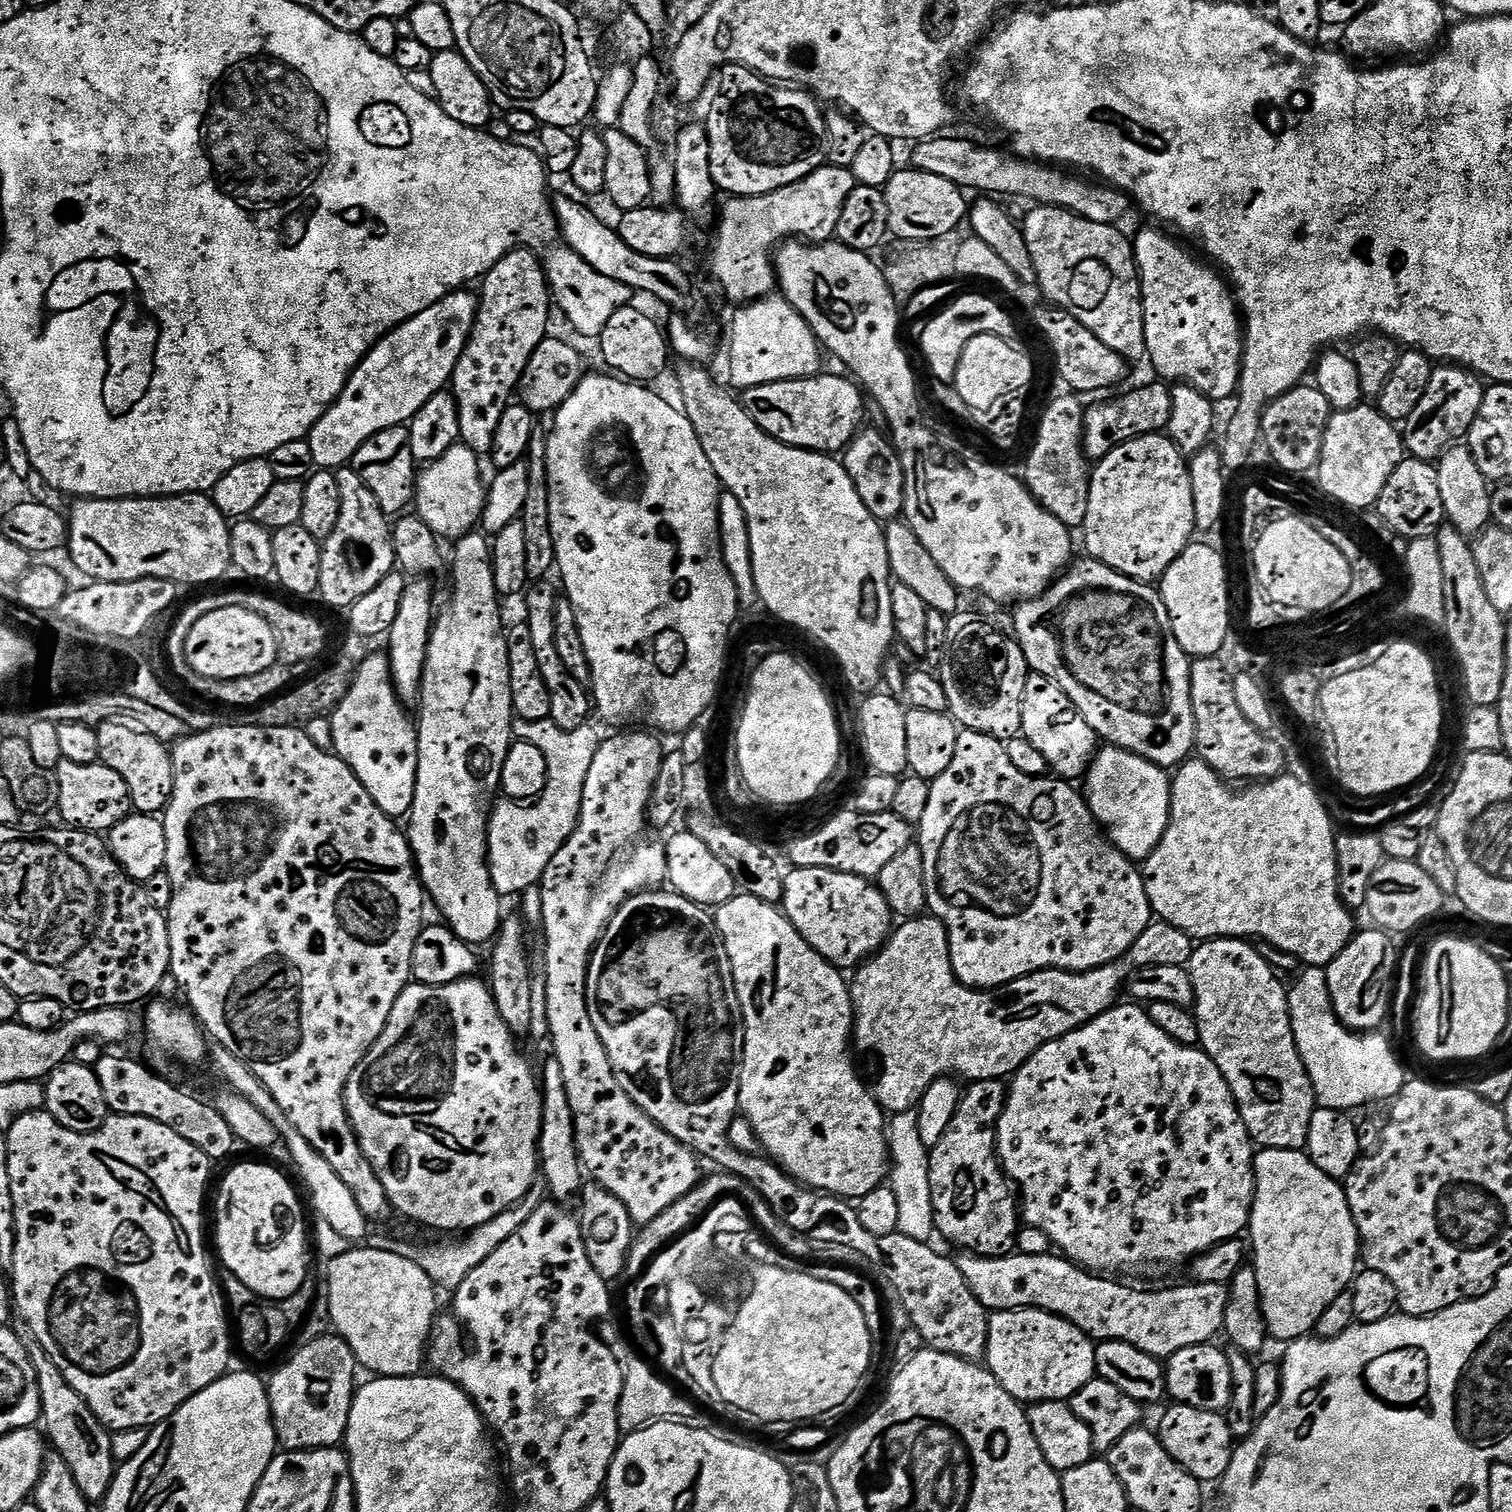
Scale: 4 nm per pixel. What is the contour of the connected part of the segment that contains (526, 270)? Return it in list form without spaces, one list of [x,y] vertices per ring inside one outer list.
[[[516,248],[513,252],[507,252],[483,277],[483,284],[484,289],[479,289],[478,292],[476,321],[450,381],[450,391],[456,398],[458,410],[459,443],[474,450],[481,458],[487,457],[492,451],[502,414],[517,395],[526,362],[530,362],[530,354],[534,354],[537,346],[549,335],[548,304],[550,308],[550,289],[548,278],[544,275],[544,266],[540,263],[539,255],[528,248]]]

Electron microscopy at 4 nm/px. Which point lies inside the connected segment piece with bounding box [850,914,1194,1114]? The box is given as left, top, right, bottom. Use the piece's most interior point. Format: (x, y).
(914, 1022)

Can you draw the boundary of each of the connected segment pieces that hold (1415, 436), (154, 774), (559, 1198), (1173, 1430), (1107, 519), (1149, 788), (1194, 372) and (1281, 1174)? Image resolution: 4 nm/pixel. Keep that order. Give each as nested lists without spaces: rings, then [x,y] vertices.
[[[1459,366],[1433,367],[1430,386],[1422,394],[1422,402],[1402,424],[1402,439],[1407,455],[1413,460],[1439,461],[1447,448],[1467,437],[1474,418],[1484,401],[1486,384],[1475,372]]]
[[[109,722],[99,725],[97,731],[99,763],[117,774],[122,774],[130,790],[133,809],[140,814],[160,814],[167,808],[174,790],[172,754],[169,745],[150,734],[142,734],[125,724]]]
[[[548,1058],[542,1068],[542,1126],[540,1127],[540,1168],[542,1180],[557,1202],[569,1202],[581,1195],[582,1165],[580,1151],[576,1149],[574,1114],[570,1110],[570,1098],[566,1098],[566,1078],[562,1078],[562,1066],[555,1058]]]
[[[1173,1403],[1160,1420],[1158,1435],[1166,1454],[1185,1468],[1195,1480],[1219,1482],[1224,1479],[1234,1451],[1234,1437],[1227,1419],[1221,1413],[1194,1406]]]
[[[1167,434],[1136,436],[1102,457],[1091,469],[1088,481],[1086,522],[1082,529],[1087,555],[1134,580],[1159,581],[1174,558],[1194,540],[1194,494],[1190,490],[1188,466],[1189,461]]]
[[[1124,746],[1115,747],[1101,747],[1092,757],[1092,764],[1082,780],[1082,795],[1087,800],[1088,809],[1094,814],[1096,823],[1112,841],[1112,845],[1129,860],[1143,862],[1162,842],[1168,829],[1168,817],[1172,814],[1172,782],[1165,769],[1159,768],[1145,756],[1139,756]]]
[[[1144,228],[1134,236],[1136,273],[1140,275],[1140,297],[1144,307],[1147,363],[1152,363],[1161,381],[1187,382],[1213,402],[1231,401],[1240,387],[1240,366],[1244,358],[1242,313],[1233,289],[1211,263],[1183,248],[1174,237],[1167,236],[1172,234],[1156,228]]]
[[[1260,1148],[1254,1156],[1254,1170],[1256,1193],[1250,1221],[1250,1264],[1256,1269],[1264,1324],[1273,1341],[1303,1340],[1315,1329],[1318,1318],[1326,1314],[1330,1302],[1351,1289],[1362,1260],[1358,1226],[1354,1214],[1350,1214],[1343,1183],[1322,1174],[1307,1151]]]

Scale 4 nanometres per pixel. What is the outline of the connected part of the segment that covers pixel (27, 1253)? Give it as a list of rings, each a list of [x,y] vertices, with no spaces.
[[[39,1110],[18,1118],[12,1128],[7,1130],[7,1133],[10,1191],[14,1194],[14,1222],[16,1223],[16,1245],[10,1265],[12,1302],[15,1311],[18,1313],[19,1319],[20,1316],[24,1319],[23,1327],[28,1328],[34,1339],[42,1346],[42,1350],[46,1350],[46,1354],[50,1354],[54,1366],[58,1366],[58,1370],[62,1370],[62,1378],[66,1378],[66,1382],[70,1382],[70,1386],[74,1386],[74,1390],[78,1390],[78,1394],[82,1394],[82,1398],[90,1406],[90,1410],[94,1410],[94,1414],[104,1423],[105,1428],[112,1432],[134,1430],[135,1428],[151,1430],[166,1418],[170,1418],[170,1414],[174,1414],[174,1410],[178,1410],[187,1400],[194,1398],[194,1394],[198,1394],[202,1390],[206,1390],[206,1386],[218,1382],[229,1371],[228,1363],[232,1360],[232,1348],[234,1352],[234,1340],[230,1335],[230,1320],[228,1324],[228,1316],[224,1313],[224,1300],[220,1297],[219,1286],[212,1281],[212,1268],[208,1265],[208,1252],[204,1249],[204,1191],[207,1190],[208,1179],[212,1176],[213,1161],[209,1160],[206,1154],[202,1154],[202,1150],[198,1150],[198,1146],[186,1142],[186,1138],[182,1138],[182,1134],[170,1130],[170,1126],[162,1126],[162,1122],[154,1122],[150,1118],[138,1118],[137,1116],[112,1114],[97,1132],[75,1132],[66,1130],[66,1126],[57,1122],[47,1110]]]

